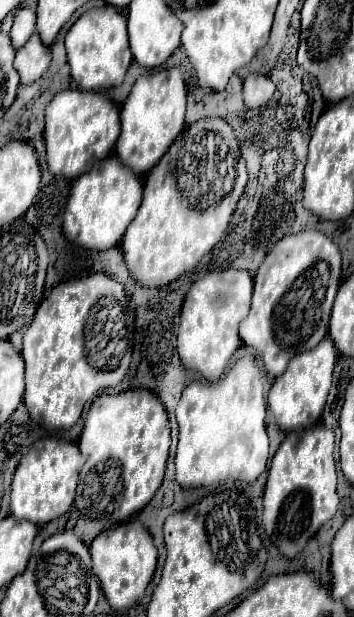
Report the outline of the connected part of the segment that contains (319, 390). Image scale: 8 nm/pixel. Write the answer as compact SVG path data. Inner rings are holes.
M325 337L325 341L317 345L317 349L293 357L293 361L289 361L289 369L275 379L267 395L267 407L275 415L275 421L283 431L311 427L319 421L327 401L327 393L331 389L331 375L335 361L337 361L337 349L333 341Z

